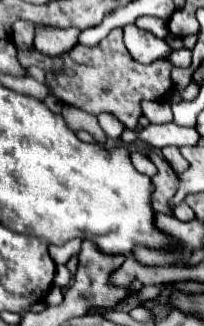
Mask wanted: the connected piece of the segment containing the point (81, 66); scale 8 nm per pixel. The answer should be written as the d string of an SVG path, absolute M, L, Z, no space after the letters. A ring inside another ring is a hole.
M112 29L108 33L108 37L104 37L94 47L76 45L70 51L66 51L66 55L60 55L60 57L42 55L40 51L34 51L34 47L28 47L28 49L16 47L16 51L18 51L18 61L24 69L30 65L36 65L46 71L46 81L62 103L74 105L90 115L112 113L128 129L138 127L138 119L142 115L140 103L144 99L146 101L164 101L166 99L164 95L168 95L174 87L174 83L170 79L172 63L166 59L158 59L156 63L150 63L150 65L136 63L122 43L122 29ZM60 67L66 67L66 69L70 67L74 71L74 77L48 75L48 69L60 69Z

